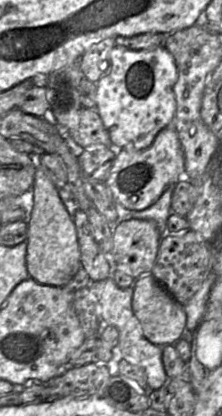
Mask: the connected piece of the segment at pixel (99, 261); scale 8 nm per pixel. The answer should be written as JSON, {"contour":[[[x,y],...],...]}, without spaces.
{"contour":[[[77,210],[72,217],[80,251],[81,267],[92,281],[100,281],[112,277],[114,264],[109,254],[101,251],[96,243],[86,212]]]}

